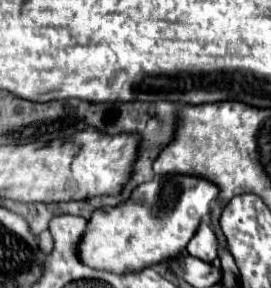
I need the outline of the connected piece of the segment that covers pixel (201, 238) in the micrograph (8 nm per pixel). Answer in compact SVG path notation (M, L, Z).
M204 218L204 222L200 222L200 230L196 230L196 234L192 236L192 240L186 246L190 256L200 258L204 262L212 262L218 256L218 242L216 242L216 236L208 222L210 222L208 218Z

